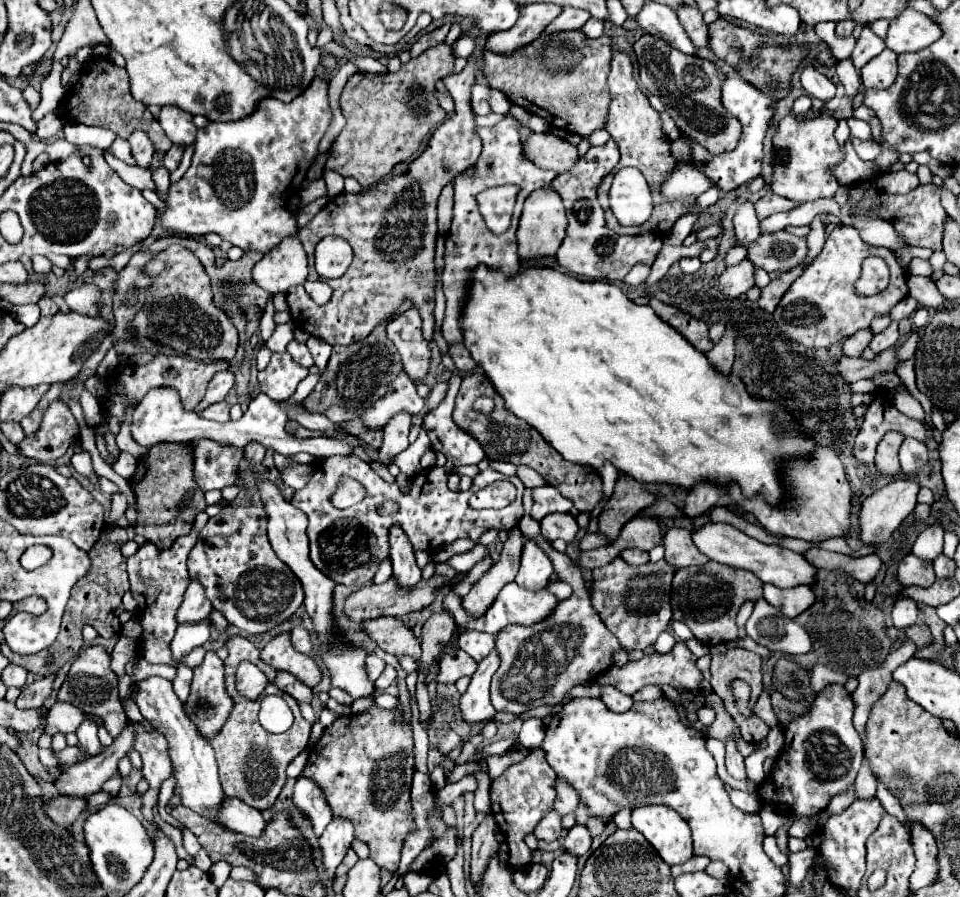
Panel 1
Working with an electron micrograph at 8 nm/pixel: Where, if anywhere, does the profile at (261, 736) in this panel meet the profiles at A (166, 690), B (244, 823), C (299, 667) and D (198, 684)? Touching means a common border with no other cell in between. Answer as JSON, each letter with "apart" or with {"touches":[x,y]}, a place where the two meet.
{"A":{"touches":[217,769]},"B":{"touches":[244,802]},"C":{"touches":[265,662]},"D":{"touches":[231,701]}}

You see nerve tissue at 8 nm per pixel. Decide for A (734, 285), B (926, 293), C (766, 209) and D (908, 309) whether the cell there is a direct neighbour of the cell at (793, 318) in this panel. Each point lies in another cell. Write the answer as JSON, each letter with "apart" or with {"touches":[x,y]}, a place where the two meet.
{"A":"apart","B":{"touches":[907,284]},"C":"apart","D":{"touches":[896,303]}}

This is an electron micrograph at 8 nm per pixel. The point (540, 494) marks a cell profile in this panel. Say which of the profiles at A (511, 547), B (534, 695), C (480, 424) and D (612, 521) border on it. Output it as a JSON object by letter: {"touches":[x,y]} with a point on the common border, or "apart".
{"A":"apart","B":{"touches":[531,508]},"C":{"touches":[561,493]},"D":"apart"}

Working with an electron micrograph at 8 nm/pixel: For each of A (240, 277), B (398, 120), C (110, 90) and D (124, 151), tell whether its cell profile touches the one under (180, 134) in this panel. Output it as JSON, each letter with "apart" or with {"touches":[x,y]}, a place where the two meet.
{"A":"apart","B":"apart","C":{"touches":[164,132]},"D":"apart"}

